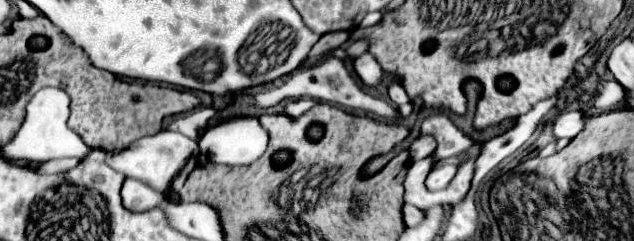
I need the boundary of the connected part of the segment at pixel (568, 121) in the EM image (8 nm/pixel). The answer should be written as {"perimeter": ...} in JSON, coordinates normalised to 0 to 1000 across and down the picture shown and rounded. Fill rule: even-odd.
{"perimeter":[[[897,461],[897,469],[885,469],[875,510],[872,510],[872,560],[879,577],[891,568],[891,577],[904,577],[907,560],[913,560],[923,535],[923,477],[916,461]]]}

